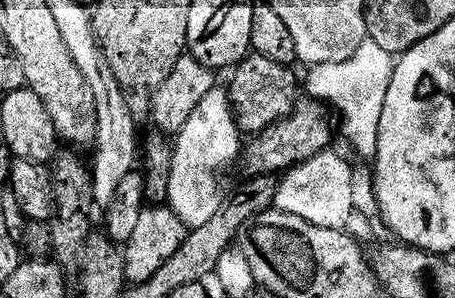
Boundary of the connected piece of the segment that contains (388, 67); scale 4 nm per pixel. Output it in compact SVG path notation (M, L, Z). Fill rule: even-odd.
M366 36L347 60L314 62L306 67L305 78L303 74L306 95L330 105L344 117L341 126L339 122L340 133L342 130L346 140L361 158L371 158L377 153L379 116L382 115L383 100L386 98L394 65L394 59L385 55L379 44Z

